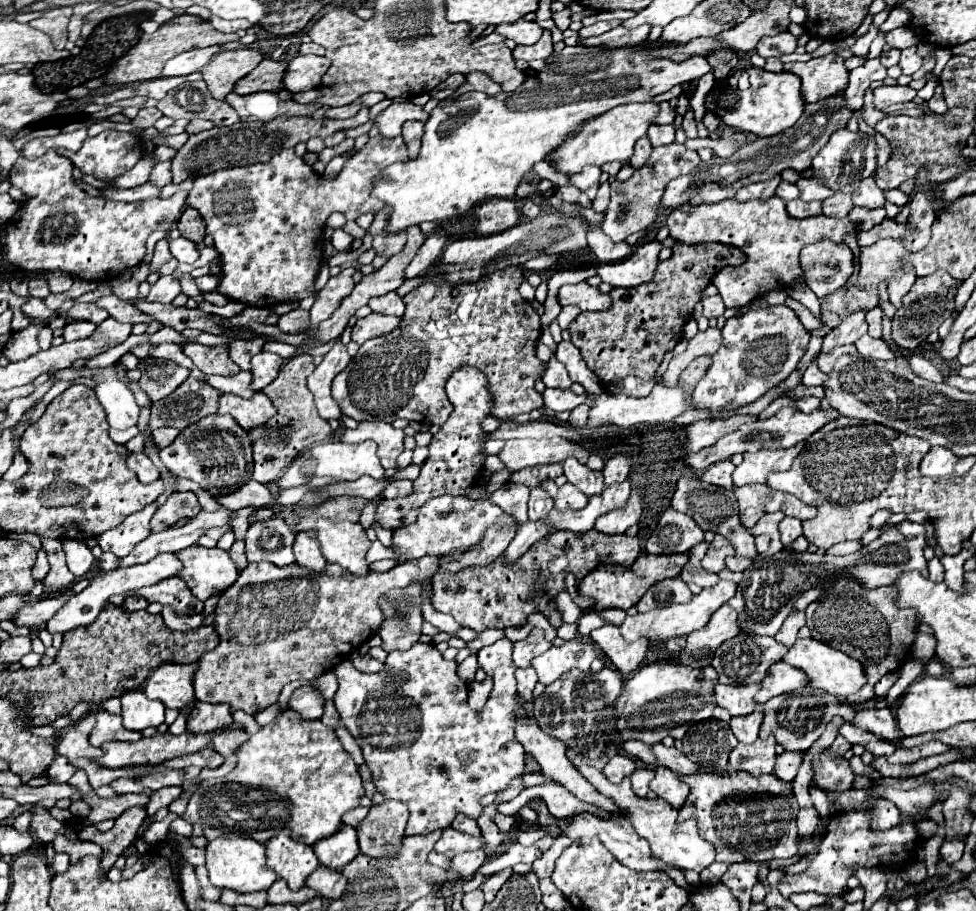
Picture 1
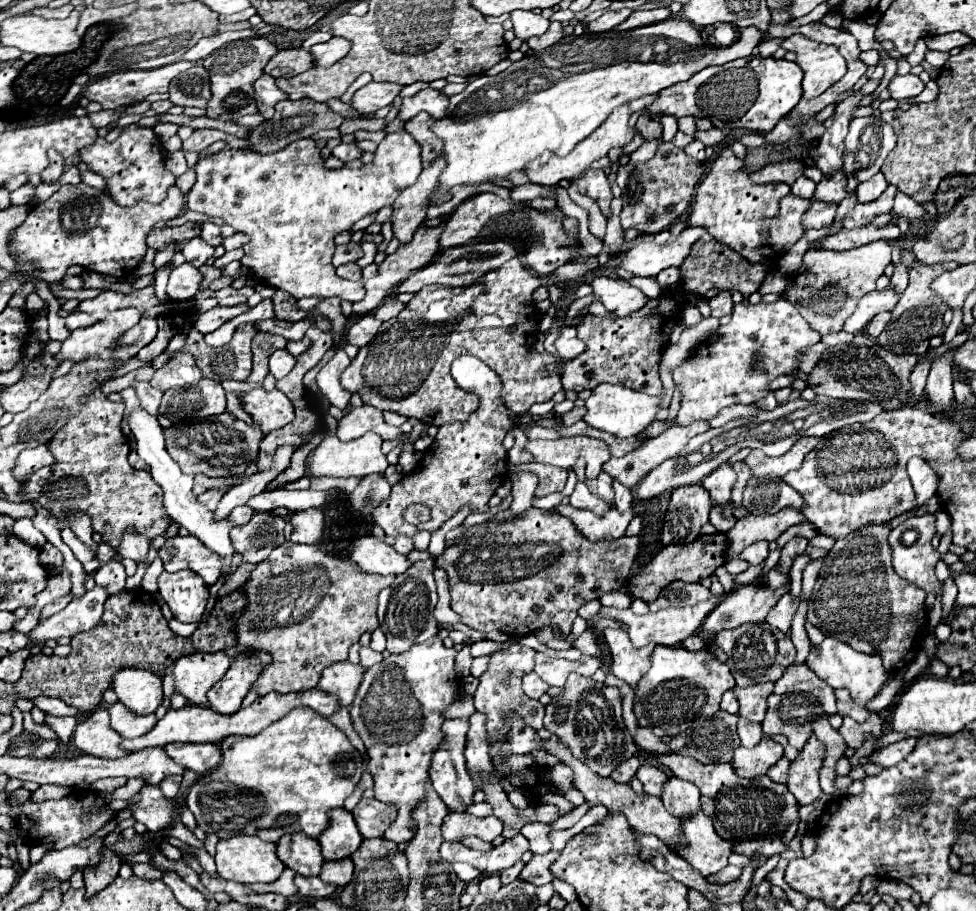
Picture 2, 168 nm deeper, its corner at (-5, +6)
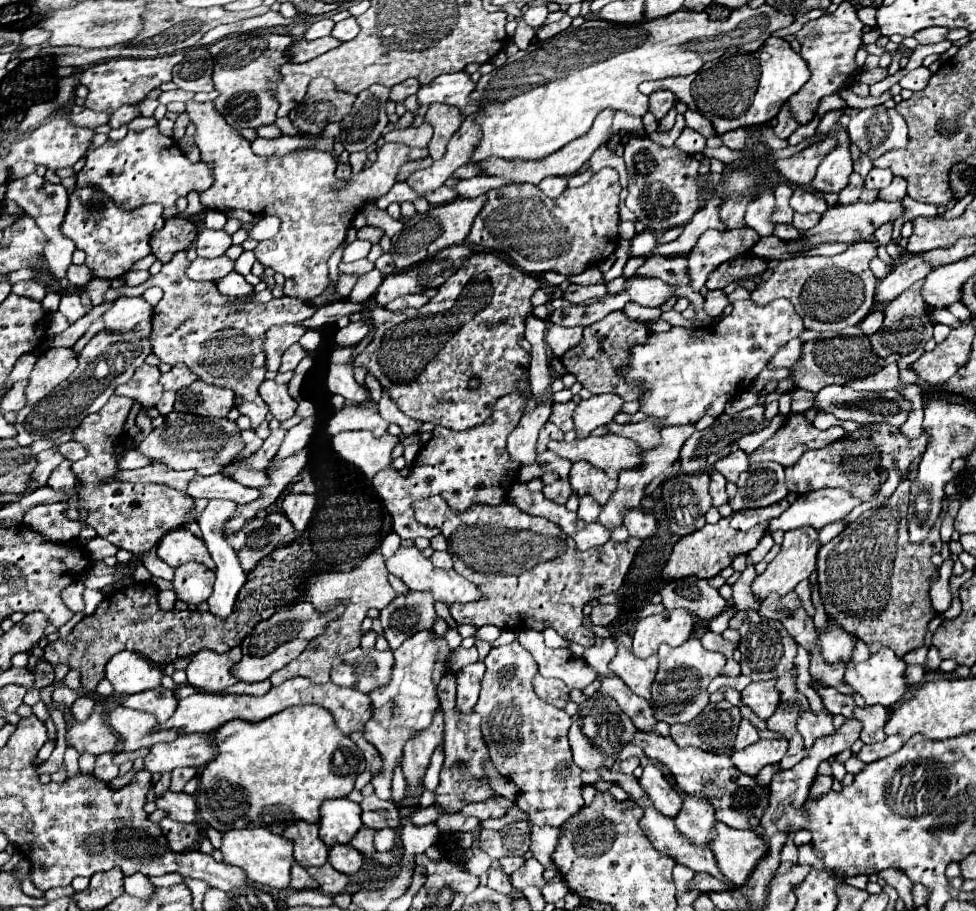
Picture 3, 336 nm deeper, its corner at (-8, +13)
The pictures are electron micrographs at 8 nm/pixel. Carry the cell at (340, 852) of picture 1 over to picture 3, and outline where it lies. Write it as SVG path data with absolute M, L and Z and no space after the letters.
M350 799L324 801L320 813L320 837L328 847L336 843L350 843L362 827L360 805Z

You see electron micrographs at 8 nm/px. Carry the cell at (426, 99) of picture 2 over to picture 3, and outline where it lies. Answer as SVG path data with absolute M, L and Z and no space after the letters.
M466 71L440 75L418 91L418 103L420 105L430 105L430 103L454 105L466 117L476 113L482 103L480 100L470 99L470 93L474 89L476 89L476 83L470 79Z

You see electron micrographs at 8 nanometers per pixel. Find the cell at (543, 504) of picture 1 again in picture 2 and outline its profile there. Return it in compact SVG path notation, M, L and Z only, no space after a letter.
M517 464L515 470L529 470L539 478L537 496L561 492L567 482L568 470L548 464Z

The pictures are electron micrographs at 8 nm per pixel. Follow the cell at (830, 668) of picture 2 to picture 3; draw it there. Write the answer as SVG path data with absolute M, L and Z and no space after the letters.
M880 649L866 663L848 663L844 679L864 697L866 705L880 703L882 707L892 707L898 701L902 701L904 695L912 689L912 685L906 681L906 663L900 657L896 657L892 649Z

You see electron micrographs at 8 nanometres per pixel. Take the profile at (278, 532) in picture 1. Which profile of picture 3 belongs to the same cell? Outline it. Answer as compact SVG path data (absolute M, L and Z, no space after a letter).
M270 513L266 519L252 519L238 533L230 535L230 547L238 553L244 573L250 573L260 559L270 555L294 527L284 513Z

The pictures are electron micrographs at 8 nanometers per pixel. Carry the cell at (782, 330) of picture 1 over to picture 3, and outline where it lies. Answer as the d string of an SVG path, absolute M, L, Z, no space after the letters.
M776 299L766 307L754 305L754 301L736 301L732 303L732 313L722 321L710 323L706 327L672 327L666 333L650 333L646 343L634 345L630 349L630 361L624 369L624 379L628 385L640 389L640 411L654 419L656 427L664 425L690 425L700 421L704 415L718 417L724 413L724 405L740 395L740 389L748 389L756 375L768 365L772 355L784 347L790 339L798 337L804 331L802 317L794 311L794 305L788 299Z

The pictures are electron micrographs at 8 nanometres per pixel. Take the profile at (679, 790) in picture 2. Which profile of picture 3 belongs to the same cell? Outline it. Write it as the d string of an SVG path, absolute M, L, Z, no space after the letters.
M684 795L684 807L676 817L676 827L694 845L710 849L710 837L714 837L714 807L704 797Z

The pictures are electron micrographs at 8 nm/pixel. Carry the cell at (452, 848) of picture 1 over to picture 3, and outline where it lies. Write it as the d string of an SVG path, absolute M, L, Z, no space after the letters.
M494 795L490 797L490 801L484 801L484 803L470 803L462 809L464 815L474 815L478 817L480 821L486 821L486 819L492 819L492 817L504 817L506 811L510 807L514 807L516 803L510 801L510 799L504 799L500 795Z

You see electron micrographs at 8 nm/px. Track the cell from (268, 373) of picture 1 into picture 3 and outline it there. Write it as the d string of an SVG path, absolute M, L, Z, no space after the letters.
M296 343L296 345L292 345L286 353L284 353L284 357L282 357L282 365L280 365L280 373L286 373L286 371L292 371L292 369L296 369L298 367L298 363L304 359L308 355L308 351L306 349L302 349L302 345L300 343Z

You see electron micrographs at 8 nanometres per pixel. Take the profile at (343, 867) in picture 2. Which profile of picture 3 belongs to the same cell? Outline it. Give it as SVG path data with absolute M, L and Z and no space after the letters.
M334 845L334 847L330 847L328 861L332 863L332 867L336 871L346 873L346 875L354 875L364 865L362 853L358 853L352 845Z

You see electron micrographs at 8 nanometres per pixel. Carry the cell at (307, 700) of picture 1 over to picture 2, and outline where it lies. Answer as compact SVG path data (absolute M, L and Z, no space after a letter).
M345 660L345 662L337 662L325 668L317 688L337 696L339 706L349 706L355 698L361 678L363 678L363 666L351 664Z

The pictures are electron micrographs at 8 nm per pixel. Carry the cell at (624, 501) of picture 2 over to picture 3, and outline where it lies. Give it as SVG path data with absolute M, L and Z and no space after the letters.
M630 509L624 513L624 527L630 531L630 537L650 539L656 535L658 521L654 519L654 515L642 509Z

